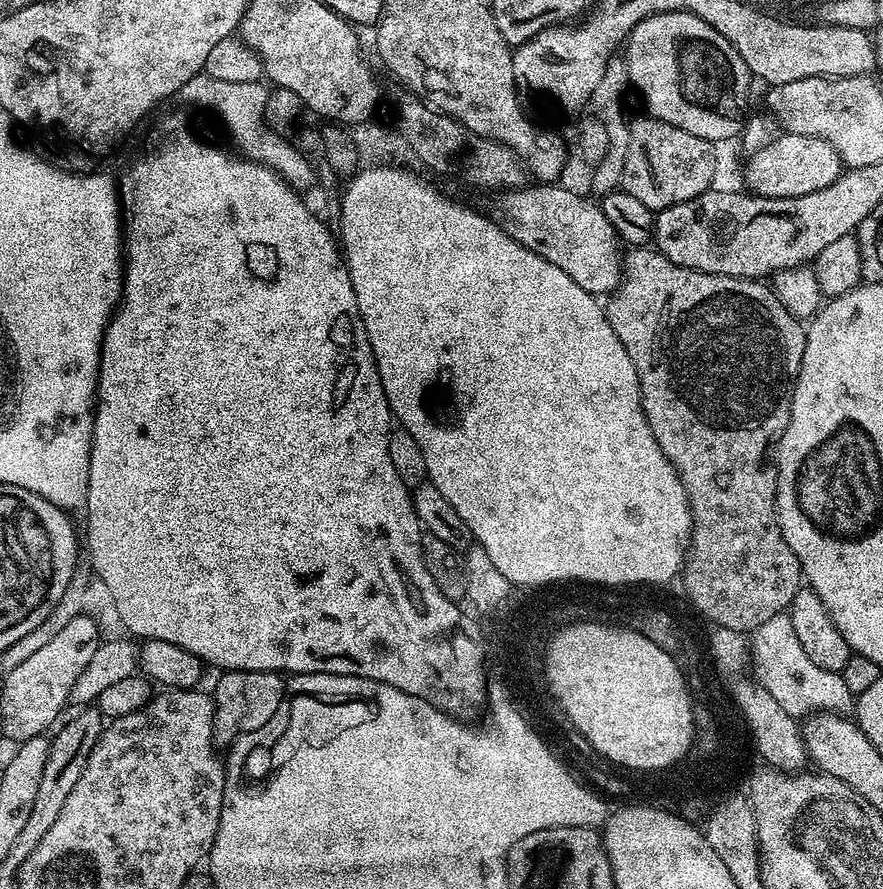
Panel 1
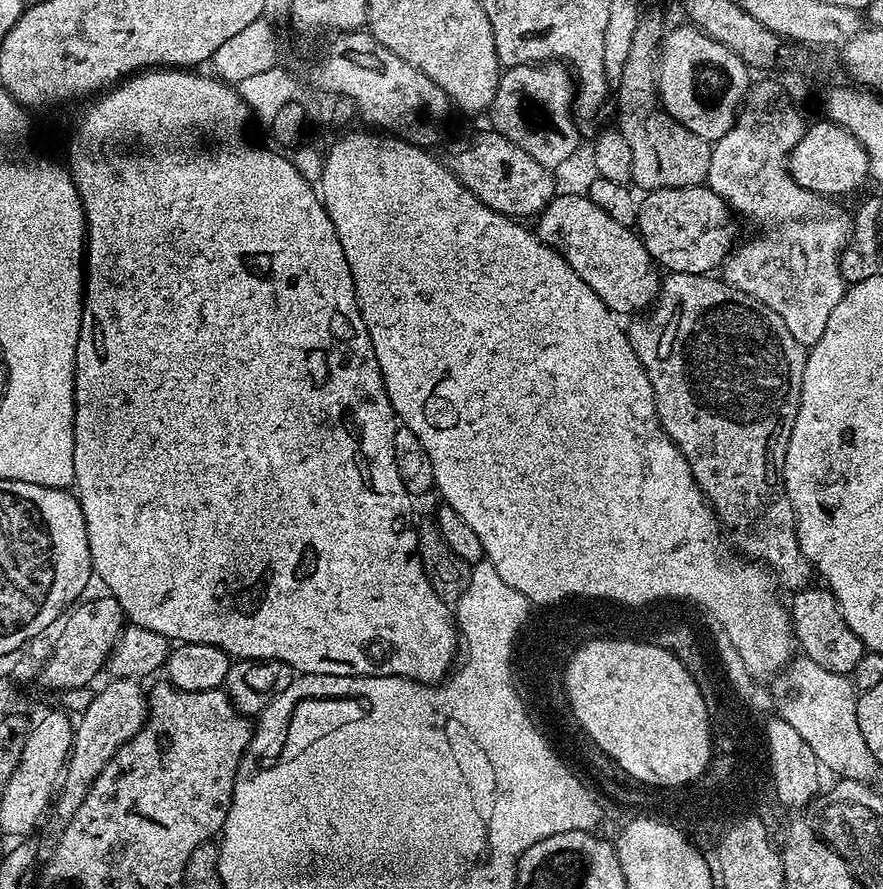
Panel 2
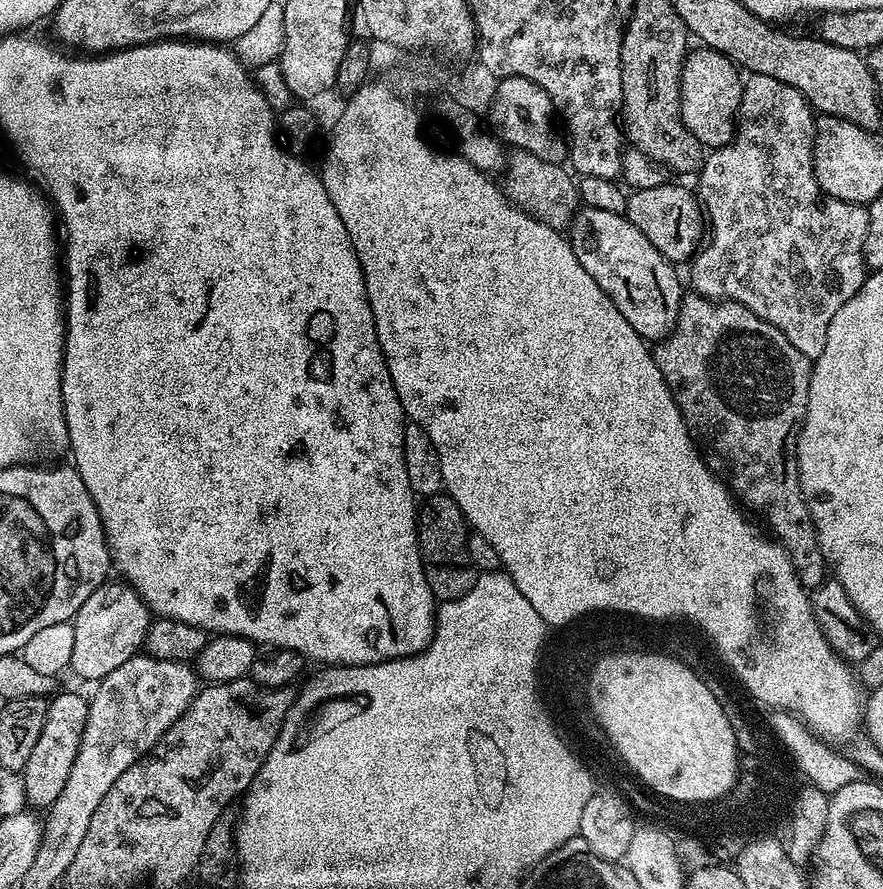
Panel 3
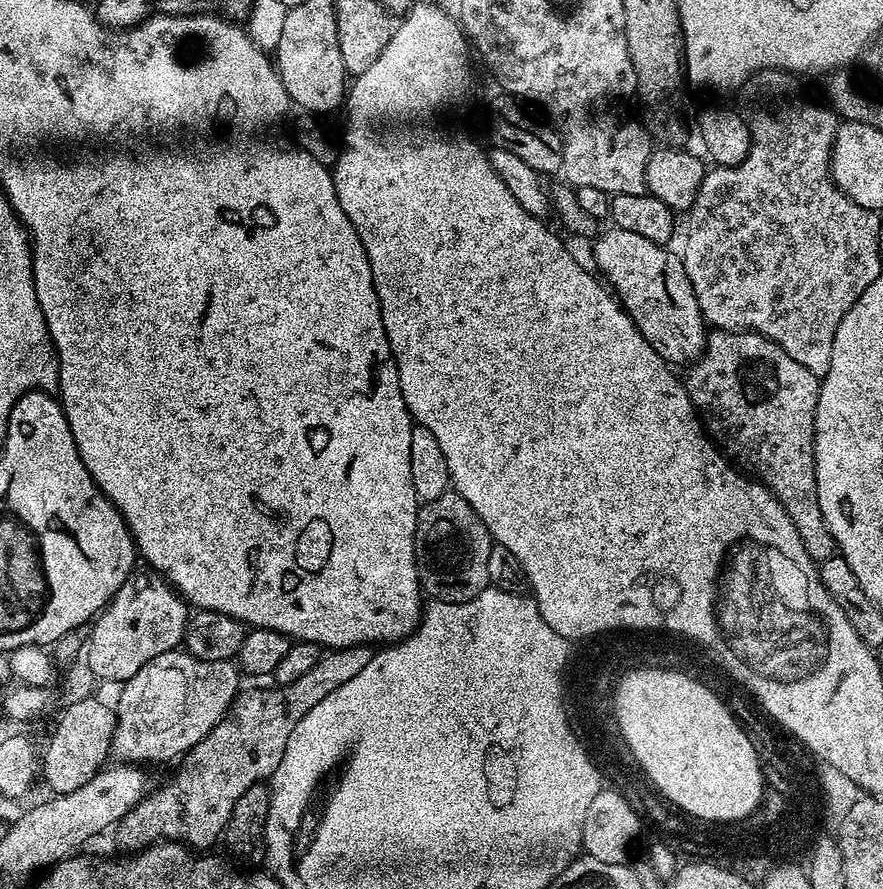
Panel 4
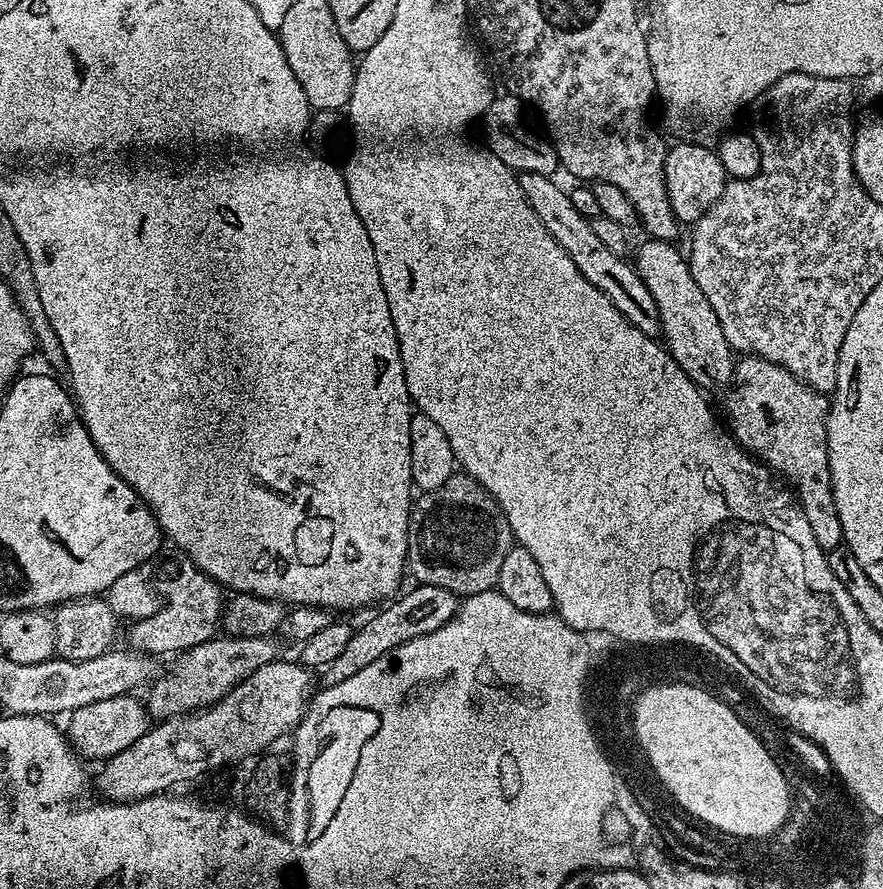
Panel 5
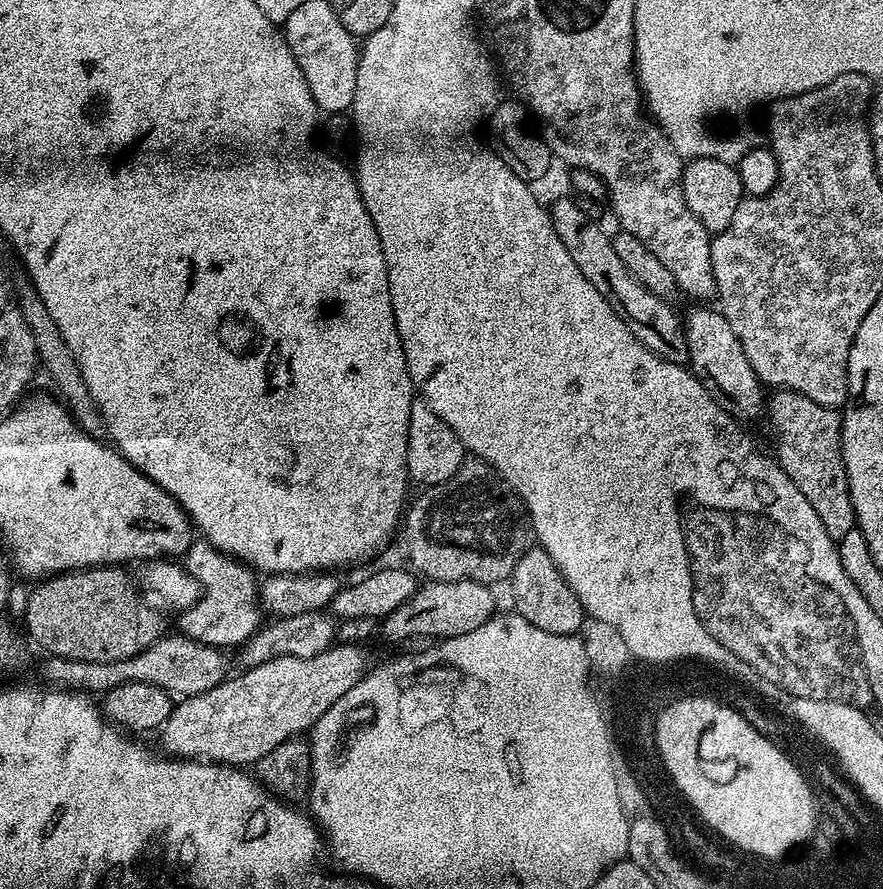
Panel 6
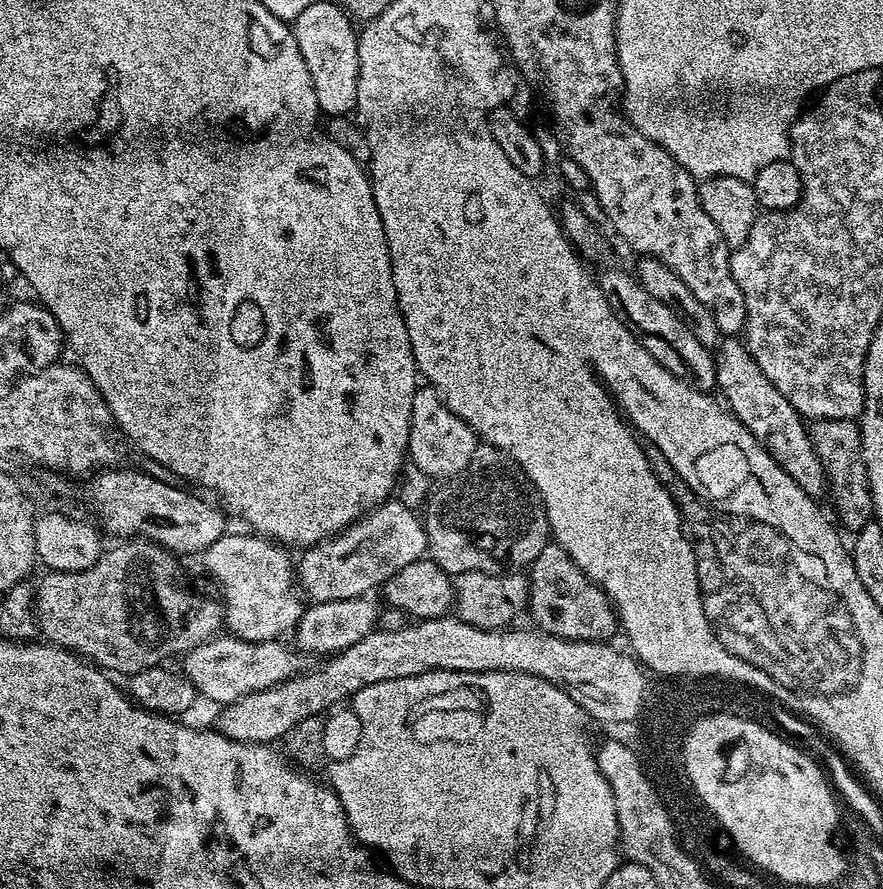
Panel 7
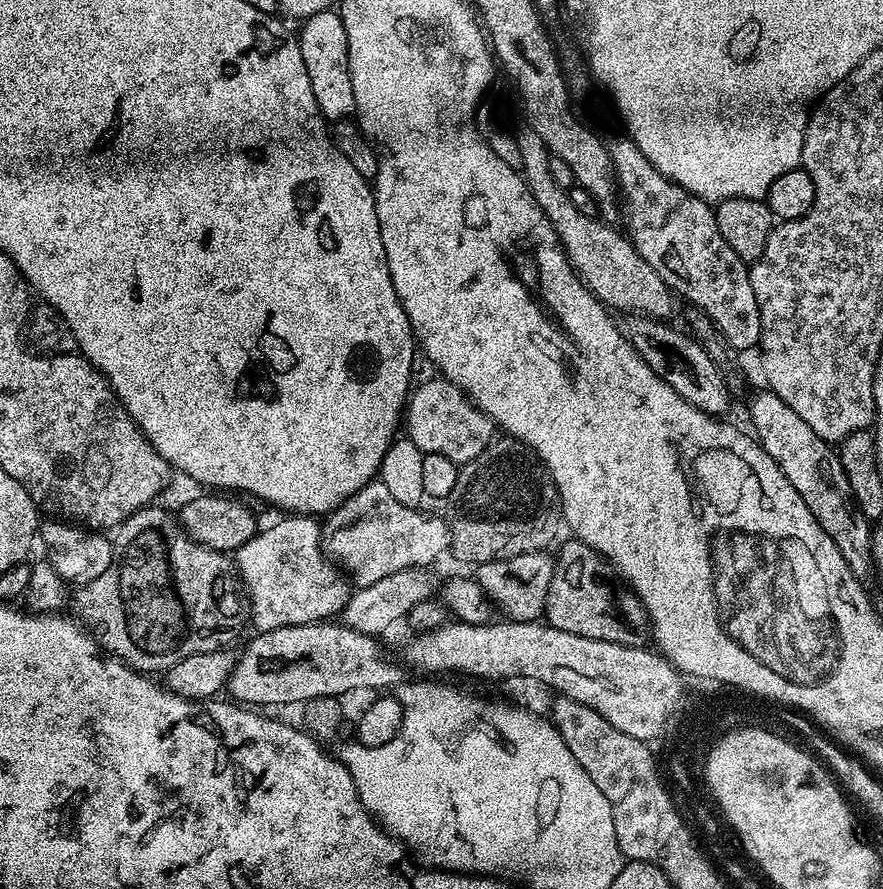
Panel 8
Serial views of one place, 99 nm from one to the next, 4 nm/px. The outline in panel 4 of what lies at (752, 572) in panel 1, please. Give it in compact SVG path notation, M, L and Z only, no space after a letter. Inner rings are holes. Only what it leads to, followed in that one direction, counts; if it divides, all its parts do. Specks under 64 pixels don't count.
M751 330L709 331L704 351L695 362L687 365L686 372L682 376L684 389L702 417L705 429L731 453L734 460L736 455L737 465L745 464L740 466L776 495L780 505L788 511L788 517L794 522L812 560L819 562L834 555L836 543L826 526L826 518L822 518L814 478L812 427L821 377L810 374L802 362L794 362L794 358L790 358L782 346Z

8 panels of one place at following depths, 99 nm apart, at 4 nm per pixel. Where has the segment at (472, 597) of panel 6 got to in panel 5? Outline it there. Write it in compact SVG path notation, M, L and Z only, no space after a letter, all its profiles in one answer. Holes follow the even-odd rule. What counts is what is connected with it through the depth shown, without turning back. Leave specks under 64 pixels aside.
M416 584L408 593L406 592L393 599L387 606L381 607L377 611L381 611L377 616L370 617L361 628L357 627L353 631L346 650L323 669L323 687L329 688L346 682L346 678L354 678L358 670L370 666L370 662L378 662L378 658L382 658L382 654L390 654L394 646L402 646L402 642L410 642L410 638L422 638L422 634L430 634L430 630L438 630L456 617L458 598L450 590Z

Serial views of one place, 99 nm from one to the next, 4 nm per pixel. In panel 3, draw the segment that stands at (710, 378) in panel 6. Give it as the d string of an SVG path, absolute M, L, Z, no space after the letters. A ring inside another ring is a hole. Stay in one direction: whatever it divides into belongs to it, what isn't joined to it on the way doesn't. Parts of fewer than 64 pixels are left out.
M581 207L570 221L570 243L582 270L602 286L602 290L618 306L618 314L638 330L638 334L649 342L659 342L672 331L676 325L678 310L682 299L680 276L676 273L677 265L668 260L650 243L650 238L630 222L627 215L610 214L610 210L594 210Z

